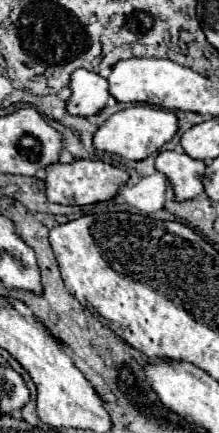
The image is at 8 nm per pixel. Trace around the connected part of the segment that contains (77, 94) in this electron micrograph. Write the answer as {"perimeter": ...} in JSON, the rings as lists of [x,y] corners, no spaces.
{"perimeter":[[[84,68],[72,72],[70,90],[72,90],[72,94],[66,102],[66,110],[72,116],[98,114],[106,106],[106,100],[110,98],[108,80],[94,72],[88,72]]]}

